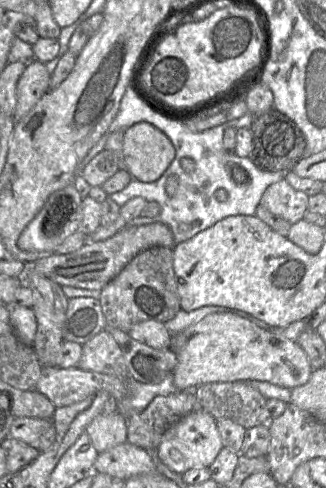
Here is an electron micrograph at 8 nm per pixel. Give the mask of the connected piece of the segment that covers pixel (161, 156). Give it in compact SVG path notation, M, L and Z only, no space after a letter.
M138 122L124 131L123 166L132 179L157 180L175 157L169 137L149 122Z

